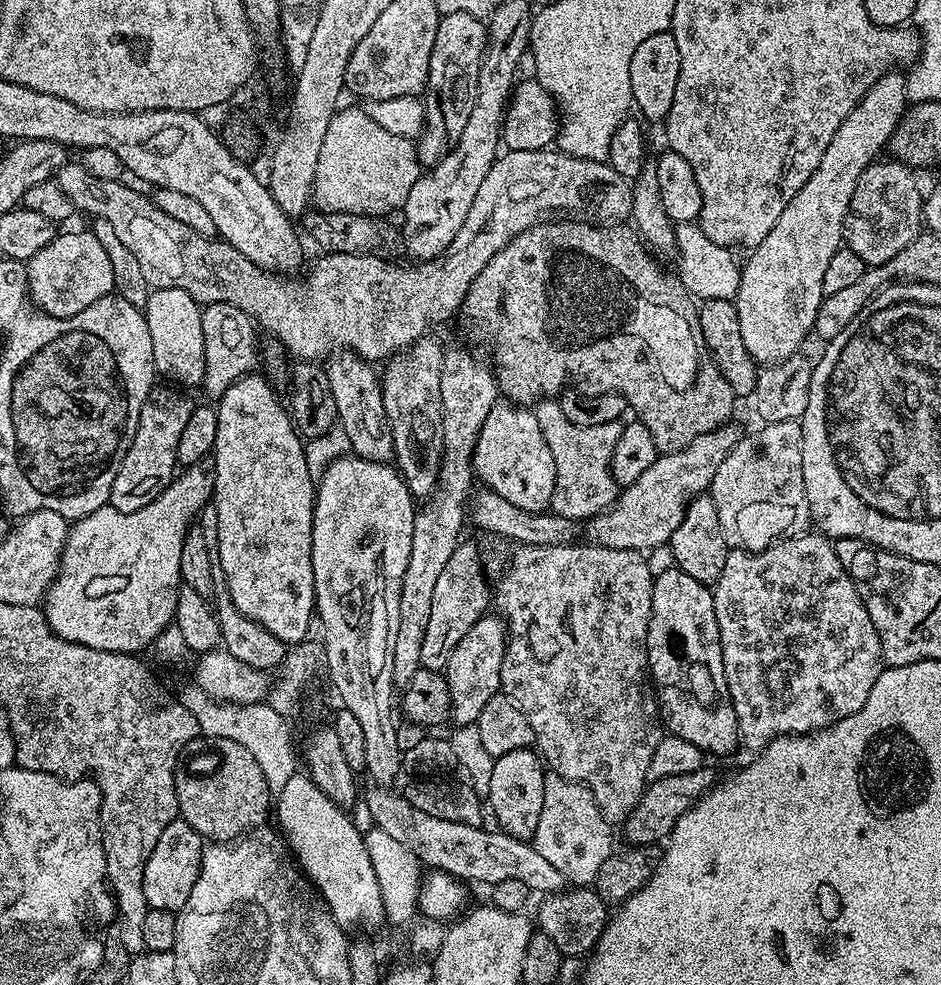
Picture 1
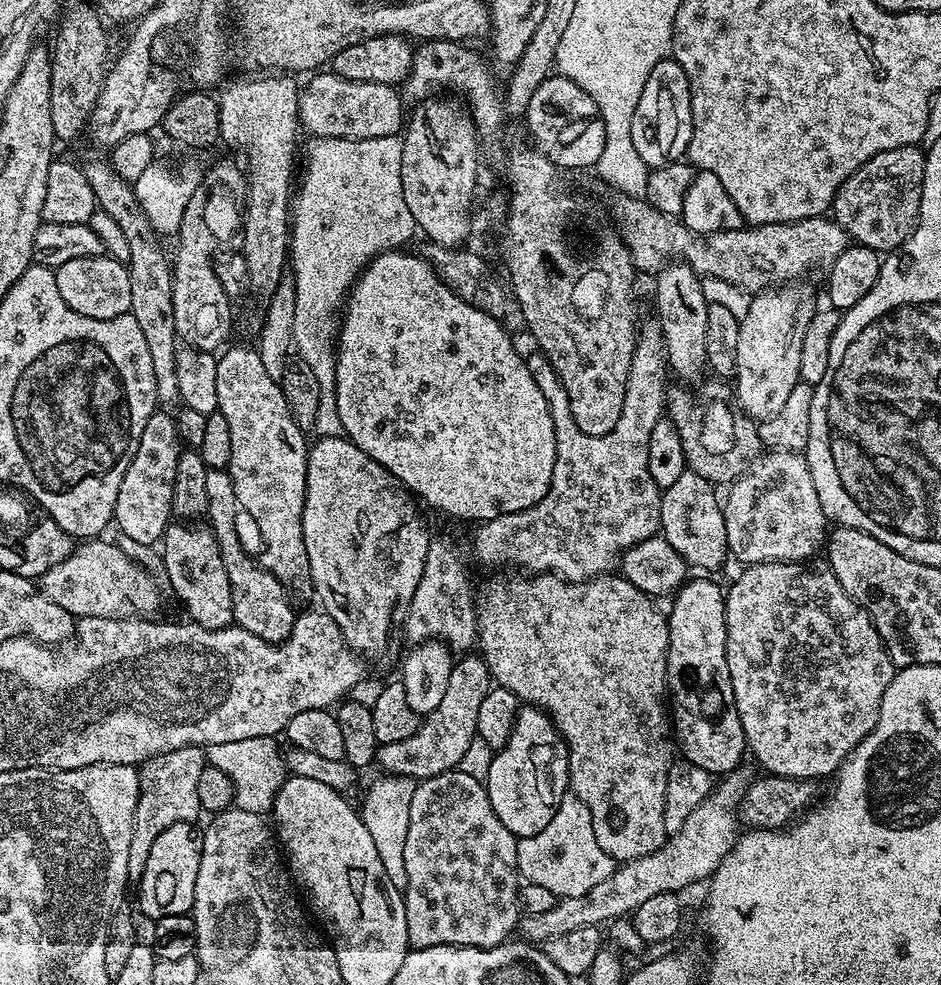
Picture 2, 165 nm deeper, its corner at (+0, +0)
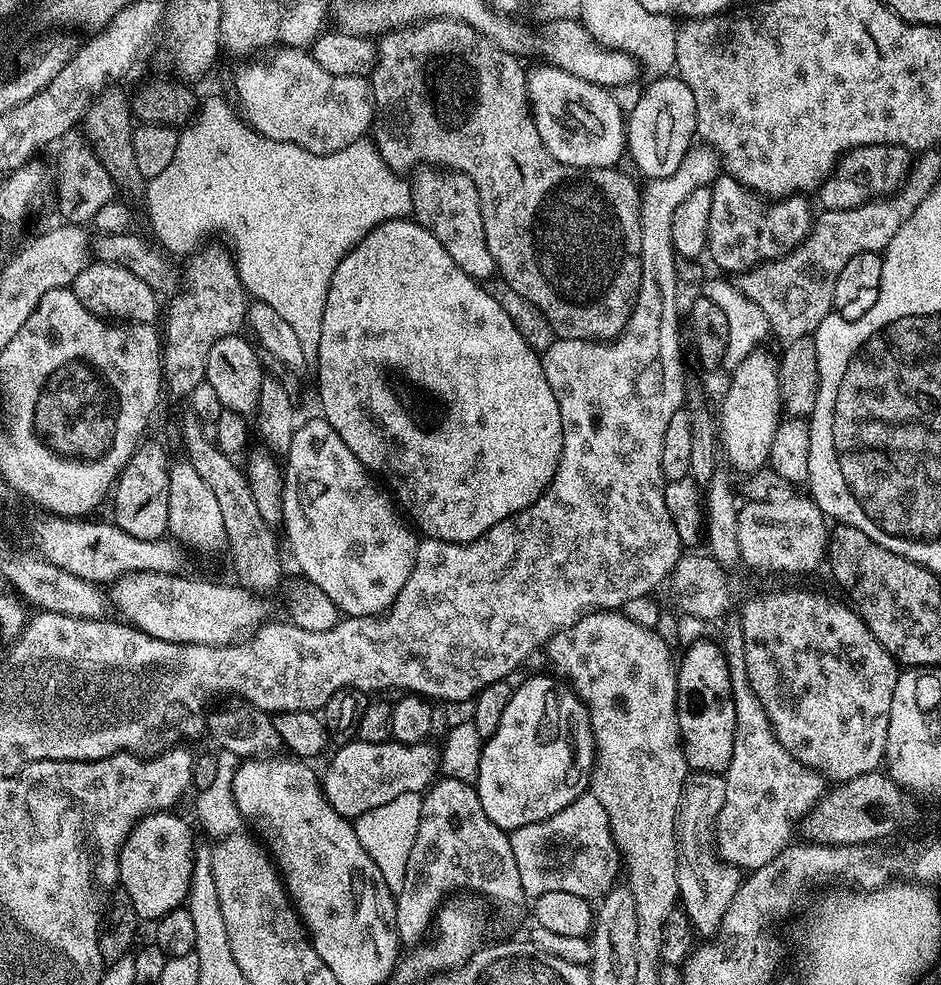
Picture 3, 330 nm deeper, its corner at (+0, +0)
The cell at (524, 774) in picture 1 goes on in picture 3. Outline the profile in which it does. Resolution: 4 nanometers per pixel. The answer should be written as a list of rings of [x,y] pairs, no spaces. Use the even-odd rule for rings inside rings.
[[[555,675],[552,676],[532,676],[529,680],[522,681],[520,685],[517,683],[513,687],[510,702],[506,702],[506,711],[502,713],[502,722],[498,722],[498,730],[494,730],[494,734],[483,741],[481,762],[474,779],[474,787],[482,802],[482,810],[486,810],[486,818],[490,818],[490,822],[494,822],[505,830],[530,826],[534,822],[542,822],[546,818],[558,814],[558,810],[570,806],[570,802],[574,802],[578,797],[585,795],[590,788],[592,770],[596,762],[596,740],[592,737],[588,705],[580,700],[579,696],[563,679],[557,678]]]

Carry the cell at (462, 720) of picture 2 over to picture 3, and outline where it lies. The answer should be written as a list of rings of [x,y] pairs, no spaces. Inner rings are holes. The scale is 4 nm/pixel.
[[[353,738],[346,744],[341,744],[335,750],[328,769],[322,772],[322,791],[325,799],[339,816],[355,818],[366,814],[366,810],[374,810],[374,806],[383,806],[393,798],[399,798],[401,794],[411,792],[423,793],[437,779],[438,776],[438,752],[435,748],[428,748],[424,744],[397,744],[385,742],[362,742]]]

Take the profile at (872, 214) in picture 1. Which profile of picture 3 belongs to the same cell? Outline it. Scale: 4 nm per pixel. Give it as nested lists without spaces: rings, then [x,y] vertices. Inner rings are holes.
[[[863,144],[861,148],[849,148],[836,162],[833,172],[824,179],[818,189],[820,208],[850,210],[870,201],[891,194],[904,183],[910,167],[909,149],[897,144]]]

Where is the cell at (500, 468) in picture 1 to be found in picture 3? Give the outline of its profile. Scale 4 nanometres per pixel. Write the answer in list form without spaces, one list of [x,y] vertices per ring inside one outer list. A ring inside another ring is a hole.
[[[415,219],[387,220],[385,224],[379,224],[345,254],[342,262],[338,262],[330,278],[326,306],[322,310],[322,332],[314,363],[323,419],[334,426],[338,438],[342,438],[363,468],[381,481],[384,479],[388,483],[387,491],[393,497],[396,495],[404,500],[403,511],[406,516],[408,511],[407,519],[415,525],[421,537],[451,544],[468,544],[477,540],[498,522],[529,508],[548,489],[558,470],[562,454],[562,414],[558,414],[558,398],[554,398],[554,390],[550,390],[550,382],[546,382],[541,353],[531,348],[522,334],[518,334],[514,322],[510,322],[510,314],[494,302],[487,287],[458,270],[458,266],[454,266],[454,258],[442,250],[442,242],[438,242],[438,238],[434,238],[434,234]]]

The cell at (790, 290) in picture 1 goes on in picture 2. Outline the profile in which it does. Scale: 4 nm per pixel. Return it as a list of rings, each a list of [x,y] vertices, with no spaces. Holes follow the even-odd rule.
[[[776,286],[751,297],[749,309],[740,318],[736,355],[736,400],[739,411],[759,422],[768,419],[786,402],[790,390],[801,383],[802,338],[814,311],[814,303],[800,286]]]

